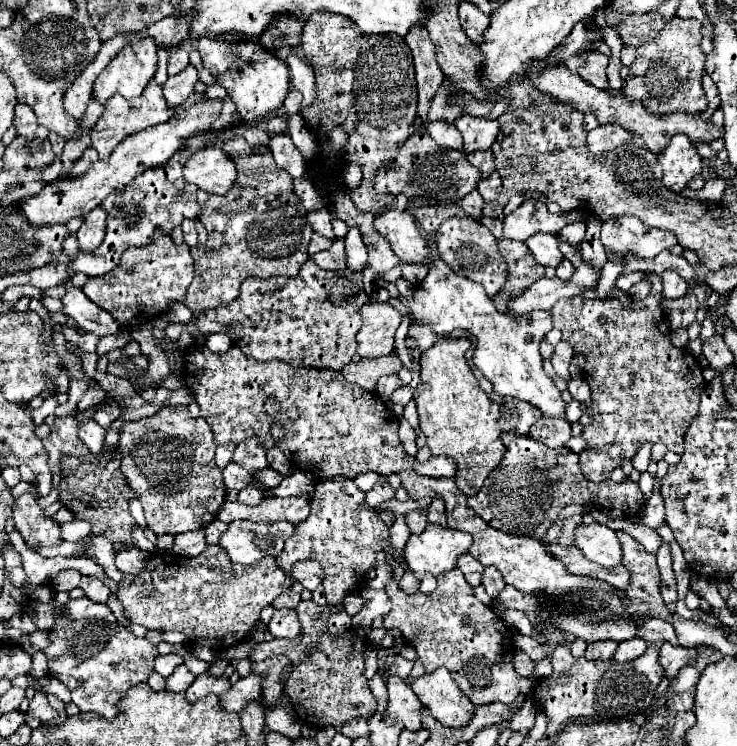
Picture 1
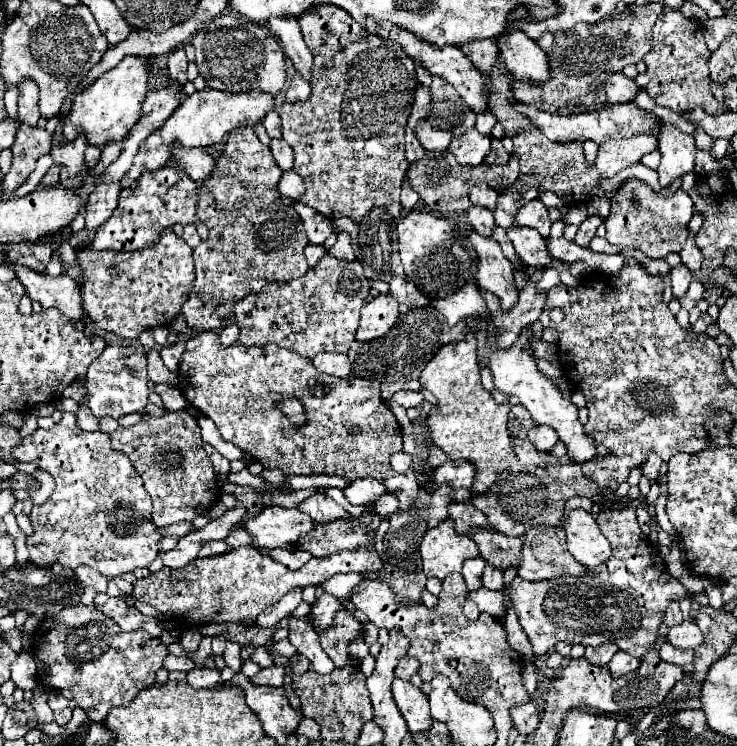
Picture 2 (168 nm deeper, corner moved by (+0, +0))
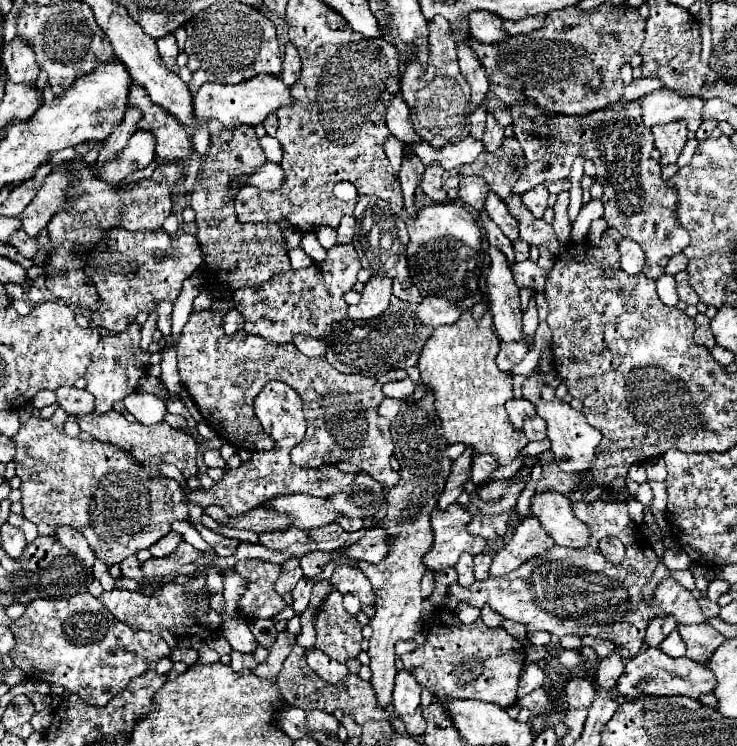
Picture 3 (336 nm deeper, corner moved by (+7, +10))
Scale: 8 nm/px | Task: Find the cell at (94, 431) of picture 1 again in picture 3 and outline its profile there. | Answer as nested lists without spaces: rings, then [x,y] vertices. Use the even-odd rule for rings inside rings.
[[[59,388],[57,392],[57,404],[69,414],[69,416],[79,416],[79,414],[89,414],[93,412],[93,396],[87,390],[79,388]]]

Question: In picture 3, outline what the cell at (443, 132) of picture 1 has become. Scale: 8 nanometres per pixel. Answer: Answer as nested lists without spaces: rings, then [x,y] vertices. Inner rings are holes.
[[[393,96],[387,112],[385,112],[385,122],[387,122],[387,128],[389,132],[399,138],[401,142],[405,144],[419,144],[423,142],[417,132],[413,130],[413,124],[411,124],[411,118],[409,118],[409,108],[407,104],[403,102],[401,96]]]

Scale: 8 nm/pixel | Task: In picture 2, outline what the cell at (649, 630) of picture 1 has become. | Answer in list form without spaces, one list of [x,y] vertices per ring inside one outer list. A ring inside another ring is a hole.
[[[682,622],[678,626],[672,626],[670,632],[666,634],[666,642],[670,642],[672,646],[678,646],[678,648],[696,648],[704,642],[704,636],[702,632],[698,630],[696,624],[692,622]]]

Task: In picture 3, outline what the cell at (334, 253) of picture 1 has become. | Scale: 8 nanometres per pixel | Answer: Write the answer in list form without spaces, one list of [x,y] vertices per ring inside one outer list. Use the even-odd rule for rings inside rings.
[[[343,216],[337,228],[337,244],[351,244],[355,234],[355,216]]]

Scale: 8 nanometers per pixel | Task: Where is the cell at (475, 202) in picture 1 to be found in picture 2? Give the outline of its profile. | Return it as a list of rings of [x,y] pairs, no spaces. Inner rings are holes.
[[[470,206],[468,208],[468,220],[472,224],[472,228],[482,234],[482,236],[490,236],[492,228],[494,228],[494,216],[490,210],[482,208],[482,206]]]

